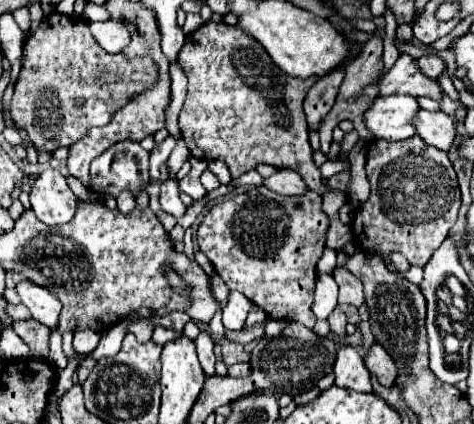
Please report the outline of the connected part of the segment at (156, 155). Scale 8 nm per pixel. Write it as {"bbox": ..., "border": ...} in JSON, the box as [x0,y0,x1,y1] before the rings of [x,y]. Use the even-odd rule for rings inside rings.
{"bbox":[150,136,176,178],"border":[[[168,136],[158,148],[154,148],[152,152],[150,152],[150,176],[152,178],[160,178],[160,166],[168,160],[168,156],[172,154],[172,150],[174,150],[174,146],[176,146],[176,140],[172,138],[172,136]]]}

